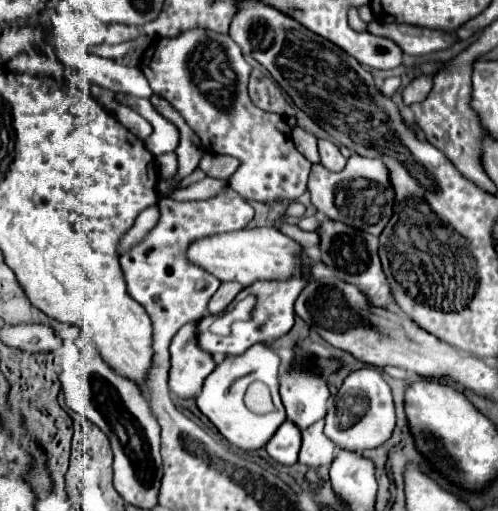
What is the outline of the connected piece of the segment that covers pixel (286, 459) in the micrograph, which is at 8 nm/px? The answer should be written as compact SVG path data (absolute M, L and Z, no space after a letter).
M285 420L279 430L273 434L273 438L267 442L267 454L285 466L293 466L297 462L297 454L301 448L301 432L299 428L295 428L295 424L291 424L289 420Z

